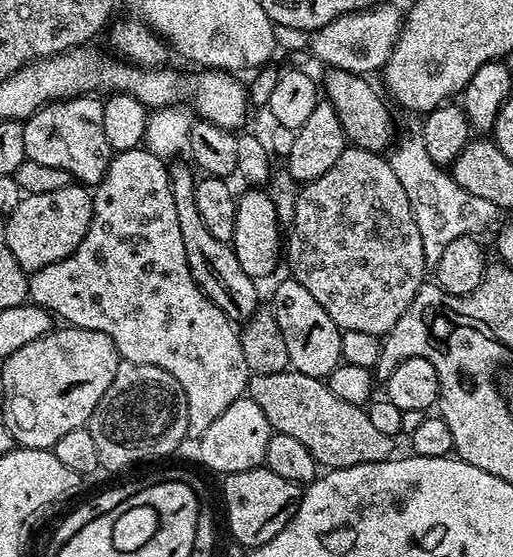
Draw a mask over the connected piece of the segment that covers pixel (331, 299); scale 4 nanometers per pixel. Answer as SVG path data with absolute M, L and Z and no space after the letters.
M350 145L344 149L342 156L338 157L338 161L322 177L316 178L314 182L303 184L299 190L300 196L297 198L294 209L294 221L286 235L286 261L288 257L288 267L292 270L289 271L291 278L306 285L306 290L314 296L314 301L318 301L318 305L322 305L322 309L330 313L333 321L340 326L341 332L357 331L381 337L387 335L390 329L394 329L394 325L398 325L398 317L402 317L402 313L410 309L410 301L414 301L418 289L426 282L426 276L424 276L426 264L422 253L422 236L418 233L418 221L414 221L414 209L410 205L410 197L406 197L406 191L395 176L391 162L379 152Z

